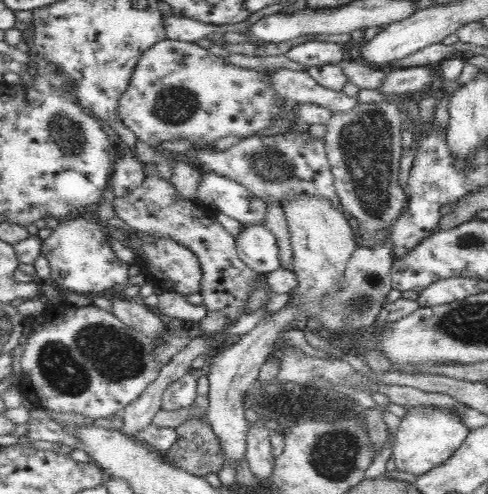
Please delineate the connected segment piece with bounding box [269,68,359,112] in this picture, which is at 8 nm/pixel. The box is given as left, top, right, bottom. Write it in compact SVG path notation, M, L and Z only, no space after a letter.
M282 68L270 72L269 80L278 96L296 104L316 104L332 112L348 112L359 106L356 97L350 98L342 91L323 88L307 71L294 72Z

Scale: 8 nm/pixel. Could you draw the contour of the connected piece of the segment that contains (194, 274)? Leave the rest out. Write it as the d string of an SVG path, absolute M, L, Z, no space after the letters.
M136 230L132 236L134 237L131 238L130 233L126 233L125 240L127 240L127 246L137 252L134 264L136 271L143 273L157 291L179 292L183 295L199 292L203 272L199 258L192 249L188 249L184 243L174 239L154 237Z

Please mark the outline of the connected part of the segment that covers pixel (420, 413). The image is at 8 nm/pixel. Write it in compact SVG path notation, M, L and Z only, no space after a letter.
M416 406L408 408L406 416L400 420L399 427L396 430L395 443L393 444L392 458L396 465L396 476L416 478L426 474L429 470L444 464L453 452L466 440L471 430L457 416L457 412L448 412L447 410L438 410Z

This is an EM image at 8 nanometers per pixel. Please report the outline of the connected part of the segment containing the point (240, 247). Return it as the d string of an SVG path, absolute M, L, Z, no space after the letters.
M264 222L244 225L235 243L239 257L248 268L258 273L267 273L281 267L278 242Z

